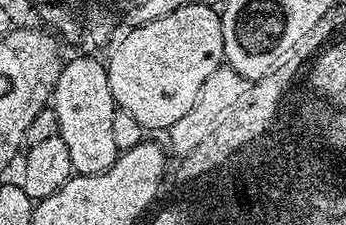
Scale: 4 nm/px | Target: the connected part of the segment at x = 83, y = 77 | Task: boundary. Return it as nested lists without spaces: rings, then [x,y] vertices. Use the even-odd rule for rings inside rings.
[[[93,56],[74,58],[71,62],[69,59],[56,80],[52,109],[58,117],[57,137],[68,144],[68,157],[72,160],[74,174],[99,174],[112,168],[120,153],[112,137],[116,103],[103,63]]]

